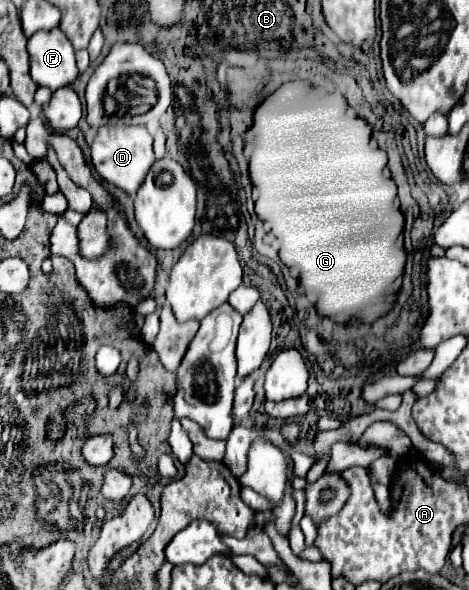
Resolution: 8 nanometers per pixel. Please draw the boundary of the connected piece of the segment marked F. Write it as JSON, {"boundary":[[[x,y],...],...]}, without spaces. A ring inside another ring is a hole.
{"boundary":[[[61,29],[37,31],[27,39],[31,77],[51,91],[71,85],[77,77],[75,53]]]}

